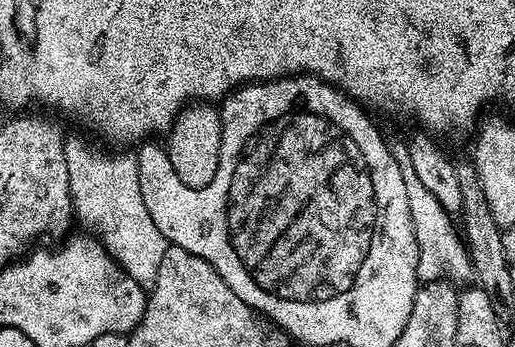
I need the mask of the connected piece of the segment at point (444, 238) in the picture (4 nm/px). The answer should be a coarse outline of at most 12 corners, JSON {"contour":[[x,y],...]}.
{"contour":[[405,151],[401,170],[420,282],[472,278],[452,214],[425,188]]}

